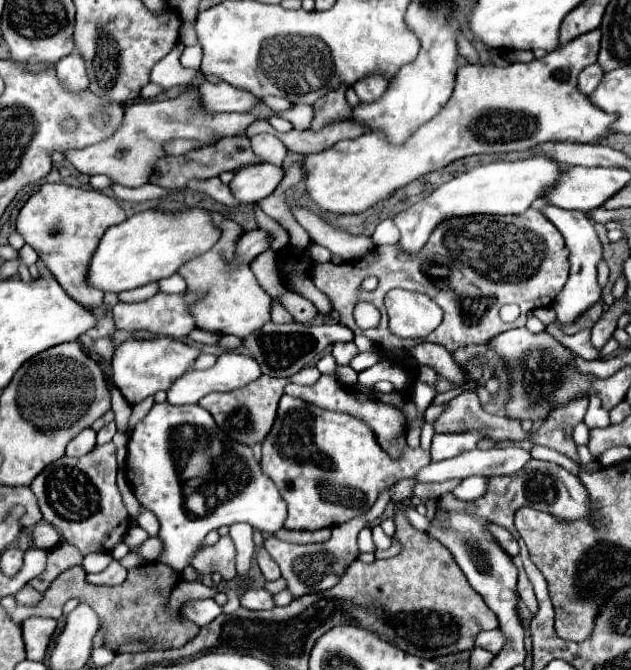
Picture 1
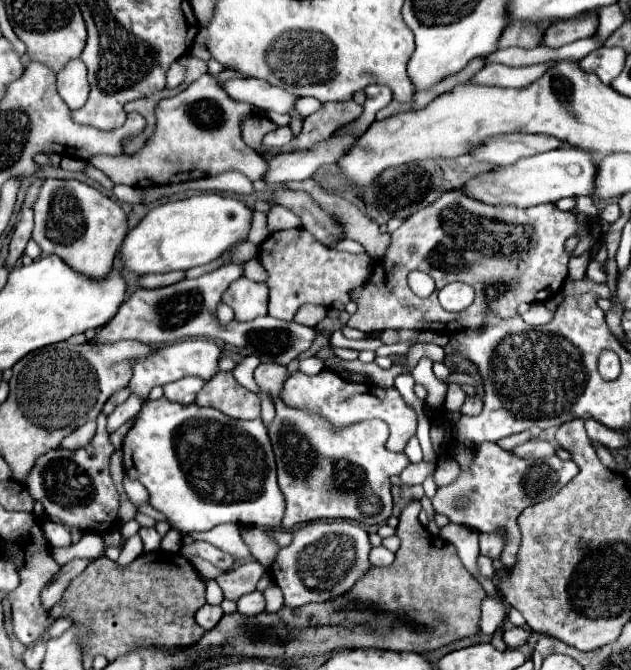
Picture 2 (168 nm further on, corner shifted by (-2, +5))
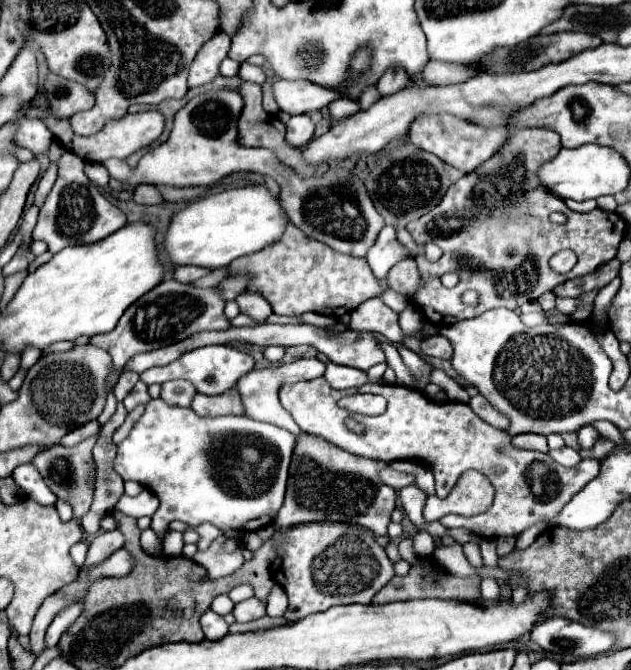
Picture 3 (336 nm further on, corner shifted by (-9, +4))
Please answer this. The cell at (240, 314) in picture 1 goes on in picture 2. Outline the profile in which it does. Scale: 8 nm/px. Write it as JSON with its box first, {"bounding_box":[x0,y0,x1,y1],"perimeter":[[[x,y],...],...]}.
{"bounding_box":[221,277,269,321],"perimeter":[[[241,277],[229,285],[221,297],[221,303],[235,311],[237,321],[253,321],[255,317],[267,315],[267,297],[269,289],[265,283]]]}

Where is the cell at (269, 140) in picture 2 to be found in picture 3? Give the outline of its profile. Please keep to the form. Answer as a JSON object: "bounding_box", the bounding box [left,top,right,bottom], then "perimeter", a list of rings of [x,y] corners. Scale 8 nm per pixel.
{"bounding_box":[286,114,314,148],"perimeter":[[[306,114],[292,116],[286,126],[288,126],[286,140],[292,146],[296,146],[296,148],[304,148],[312,140],[312,136],[314,136],[314,122]]]}

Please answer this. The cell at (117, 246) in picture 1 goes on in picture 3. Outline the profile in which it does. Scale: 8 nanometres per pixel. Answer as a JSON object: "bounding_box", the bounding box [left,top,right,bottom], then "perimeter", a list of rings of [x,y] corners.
{"bounding_box":[164,184,286,268],"perimeter":[[[248,184],[214,192],[198,202],[192,202],[174,214],[166,232],[164,248],[178,266],[204,266],[224,268],[232,260],[254,254],[282,238],[286,230],[286,212],[280,198],[274,196],[264,184]]]}

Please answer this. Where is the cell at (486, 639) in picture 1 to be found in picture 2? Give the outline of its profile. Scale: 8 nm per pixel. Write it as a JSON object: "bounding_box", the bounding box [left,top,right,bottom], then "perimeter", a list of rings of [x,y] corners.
{"bounding_box":[503,627,531,647],"perimeter":[[[511,627],[503,633],[503,641],[507,647],[521,647],[527,643],[529,637],[531,637],[531,631],[523,627]]]}

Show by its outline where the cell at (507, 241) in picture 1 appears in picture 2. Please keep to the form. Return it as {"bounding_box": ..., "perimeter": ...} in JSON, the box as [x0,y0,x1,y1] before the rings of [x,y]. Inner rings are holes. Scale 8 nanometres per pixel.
{"bounding_box":[347,191,591,333],"perimeter":[[[449,191],[443,193],[435,203],[429,207],[413,213],[403,221],[403,225],[391,233],[391,245],[385,251],[385,255],[377,261],[375,271],[369,275],[363,287],[357,287],[351,291],[351,301],[357,303],[357,311],[351,315],[347,325],[358,329],[363,333],[381,333],[387,329],[409,329],[416,331],[443,331],[443,333],[453,333],[459,329],[471,329],[483,325],[487,313],[495,313],[503,319],[511,319],[517,315],[517,309],[521,303],[537,303],[551,299],[559,293],[567,279],[567,263],[571,257],[581,255],[591,247],[591,235],[587,229],[581,229],[575,221],[573,213],[559,211],[555,205],[537,205],[537,207],[527,207],[515,213],[515,219],[505,217],[489,217],[483,215],[483,209],[513,209],[513,207],[491,207],[479,201],[473,201],[465,197],[459,191]],[[581,231],[581,239],[577,247],[567,253],[565,241]],[[419,269],[425,271],[433,277],[435,281],[435,291],[427,299],[419,299],[413,295],[413,291],[407,285],[407,275],[409,271]],[[379,275],[383,275],[383,283],[379,285]],[[451,281],[463,281],[469,283],[475,289],[475,301],[463,311],[453,313],[453,317],[447,317],[451,311],[445,311],[439,301],[437,301],[437,291],[451,283]],[[543,291],[543,297],[537,297],[537,293]],[[415,309],[415,311],[409,311]]]}

